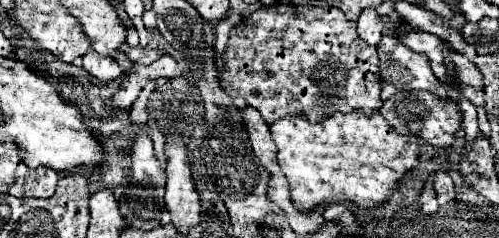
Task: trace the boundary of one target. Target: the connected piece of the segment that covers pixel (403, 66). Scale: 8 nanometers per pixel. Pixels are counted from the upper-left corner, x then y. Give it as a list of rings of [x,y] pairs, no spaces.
[[[383,37],[377,49],[383,99],[387,99],[387,95],[409,89],[427,89],[437,97],[449,97],[445,85],[433,75],[429,57],[425,53],[411,51],[395,37]]]

